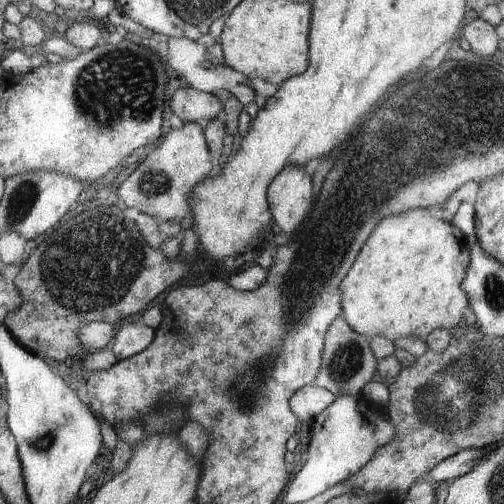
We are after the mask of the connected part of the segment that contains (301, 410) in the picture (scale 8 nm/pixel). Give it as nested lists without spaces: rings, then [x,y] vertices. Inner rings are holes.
[[[305,385],[293,392],[288,400],[289,408],[292,409],[303,422],[311,422],[311,419],[328,407],[335,396],[329,389],[317,385]]]

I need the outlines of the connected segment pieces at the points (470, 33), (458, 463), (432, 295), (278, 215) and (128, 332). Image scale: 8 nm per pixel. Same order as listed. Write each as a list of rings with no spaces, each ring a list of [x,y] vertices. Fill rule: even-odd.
[[[477,17],[462,27],[462,37],[479,56],[487,56],[498,50],[500,44],[494,26]]]
[[[483,447],[482,449],[466,448],[456,452],[455,455],[448,456],[447,459],[437,463],[427,475],[427,479],[434,485],[444,480],[452,481],[454,478],[464,475],[471,469],[474,469],[482,458],[491,452],[493,448]],[[433,480],[433,481],[432,481]]]
[[[413,209],[405,211],[400,215],[391,215],[385,219],[381,219],[376,224],[375,230],[369,233],[365,239],[364,246],[360,248],[359,254],[349,267],[347,274],[341,279],[339,284],[341,314],[347,321],[349,328],[352,328],[356,333],[372,337],[385,337],[387,340],[393,341],[395,338],[417,338],[417,340],[425,340],[426,336],[435,329],[449,329],[457,324],[457,320],[461,320],[461,310],[467,306],[467,295],[459,290],[459,284],[463,280],[468,267],[470,254],[468,253],[467,242],[463,233],[451,223],[443,222],[442,219],[435,220],[431,217],[431,211],[428,209]]]
[[[287,165],[267,189],[269,210],[277,221],[276,230],[291,234],[311,206],[311,178],[305,176],[303,168]]]
[[[143,323],[124,324],[117,329],[109,349],[117,361],[126,359],[141,352],[153,340],[153,337],[154,329]]]

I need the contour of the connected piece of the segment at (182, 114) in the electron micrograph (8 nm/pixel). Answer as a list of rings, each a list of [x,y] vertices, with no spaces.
[[[181,87],[169,97],[169,108],[183,123],[210,121],[222,110],[221,101],[213,94]]]

